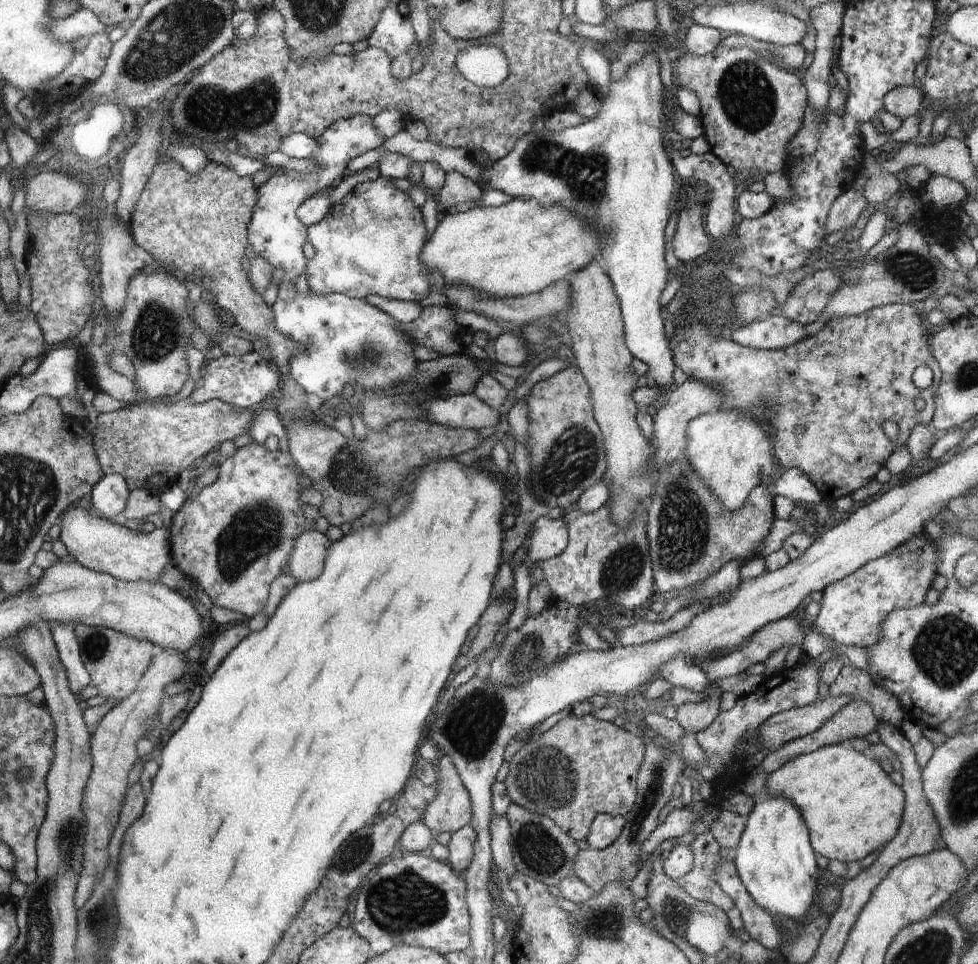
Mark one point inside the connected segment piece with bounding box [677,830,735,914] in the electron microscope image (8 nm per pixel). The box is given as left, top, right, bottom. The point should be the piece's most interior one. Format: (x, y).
(700, 882)

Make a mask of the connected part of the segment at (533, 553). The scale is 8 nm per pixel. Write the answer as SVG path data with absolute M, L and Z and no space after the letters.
M539 517L532 524L525 551L534 562L544 562L562 554L568 542L569 534L564 518Z

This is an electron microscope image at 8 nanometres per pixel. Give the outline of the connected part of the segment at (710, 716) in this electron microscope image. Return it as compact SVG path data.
M713 690L706 697L706 702L686 702L677 708L676 721L686 733L695 735L714 722L719 713L718 704L720 704L719 691Z

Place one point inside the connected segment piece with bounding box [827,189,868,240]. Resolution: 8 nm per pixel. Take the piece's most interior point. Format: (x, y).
(843, 214)

